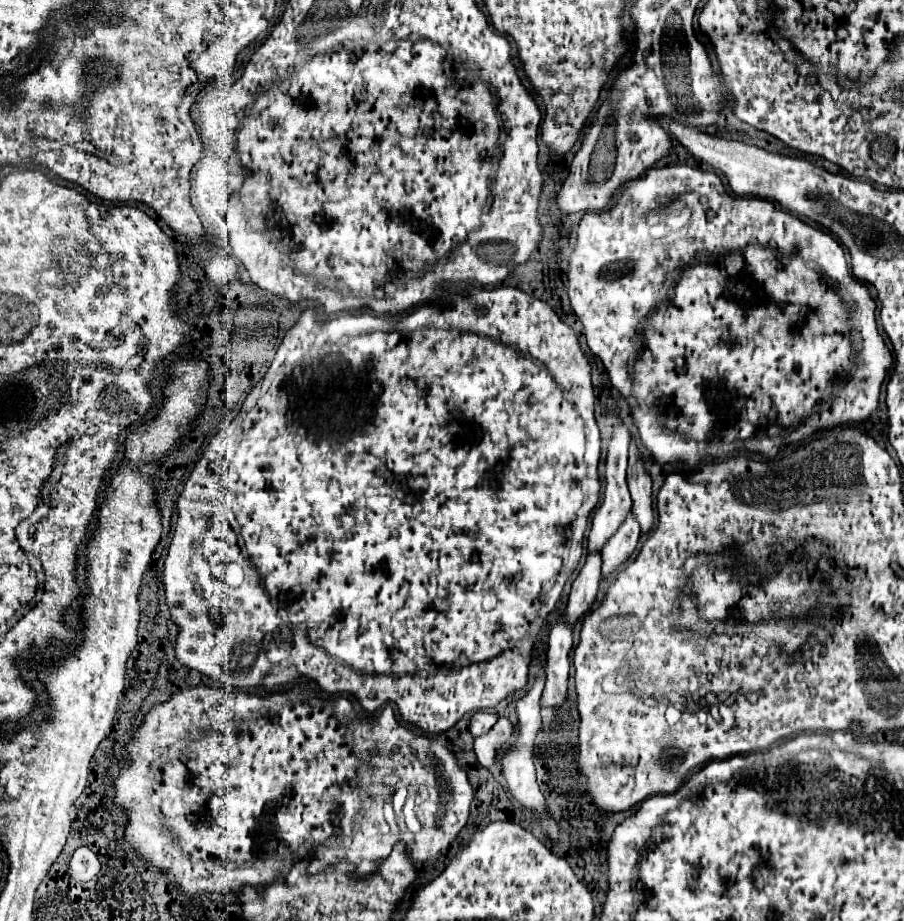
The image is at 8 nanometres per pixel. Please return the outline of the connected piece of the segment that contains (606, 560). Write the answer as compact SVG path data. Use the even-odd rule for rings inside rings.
M629 512L627 518L623 520L623 526L609 538L607 546L603 546L603 550L601 550L603 576L615 572L625 562L629 562L631 554L635 552L635 548L639 544L639 536L641 536L639 522L635 522L633 512Z

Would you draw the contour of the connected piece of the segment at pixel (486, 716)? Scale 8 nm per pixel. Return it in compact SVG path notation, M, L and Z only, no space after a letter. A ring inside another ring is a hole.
M475 712L473 718L471 718L471 734L481 736L487 730L491 730L495 722L497 722L497 714L493 714L493 712Z

